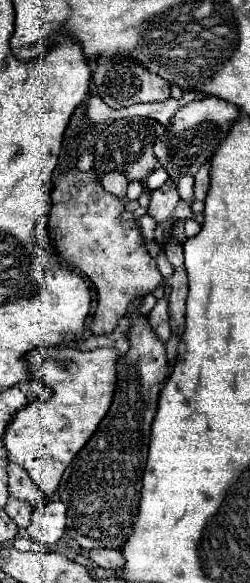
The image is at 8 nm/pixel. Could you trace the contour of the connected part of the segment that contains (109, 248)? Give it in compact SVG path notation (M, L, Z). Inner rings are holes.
M68 169L58 177L58 181L54 185L48 231L50 231L50 237L54 239L58 253L96 285L98 309L92 319L94 335L112 333L116 329L118 321L128 313L128 309L132 309L140 299L144 299L148 293L152 293L164 285L164 277L160 275L156 261L148 255L136 221L118 221L122 211L124 211L122 201L116 195L106 193L102 189L102 185L96 181L96 177L92 177L92 171L82 173L78 169Z

